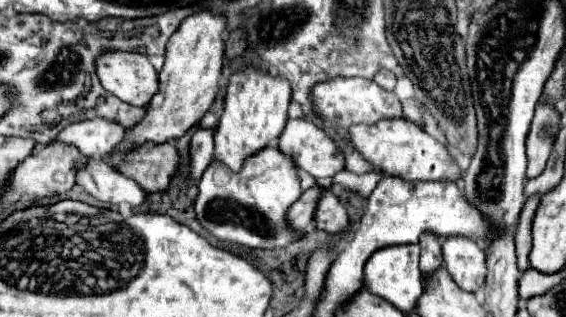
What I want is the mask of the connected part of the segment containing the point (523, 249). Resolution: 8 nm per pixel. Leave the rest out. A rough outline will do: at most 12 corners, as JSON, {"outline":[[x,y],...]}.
{"outline":[[540,195],[528,197],[516,235],[518,269],[530,267],[530,221]]}

